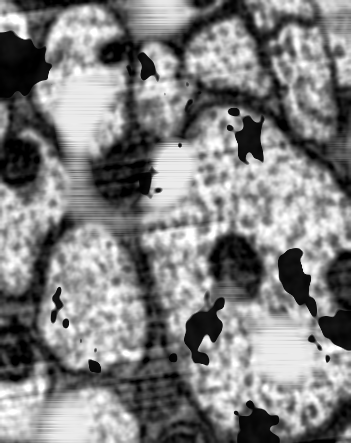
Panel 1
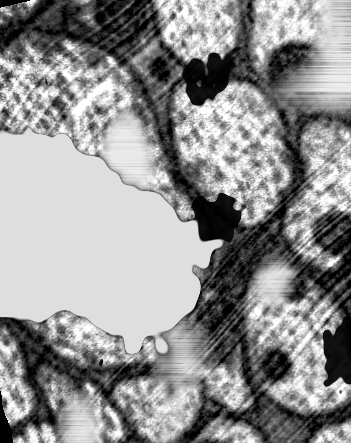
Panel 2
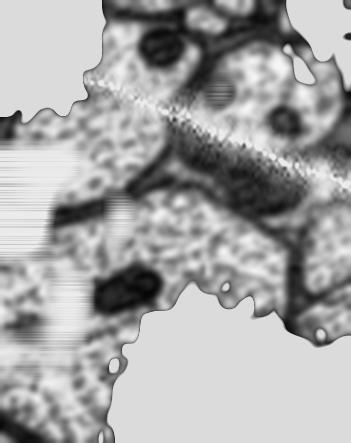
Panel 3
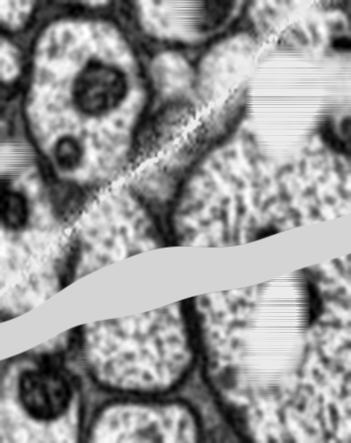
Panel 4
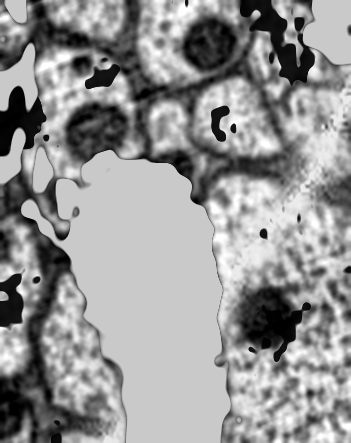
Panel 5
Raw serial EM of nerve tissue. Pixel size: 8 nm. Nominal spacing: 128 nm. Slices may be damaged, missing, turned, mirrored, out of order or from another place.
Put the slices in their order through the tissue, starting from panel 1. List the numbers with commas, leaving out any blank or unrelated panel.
1, 2, 3, 4, 5

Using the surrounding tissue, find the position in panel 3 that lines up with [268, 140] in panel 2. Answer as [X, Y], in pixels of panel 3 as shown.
[76, 113]

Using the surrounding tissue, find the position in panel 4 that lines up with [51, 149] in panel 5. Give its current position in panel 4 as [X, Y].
[58, 113]

